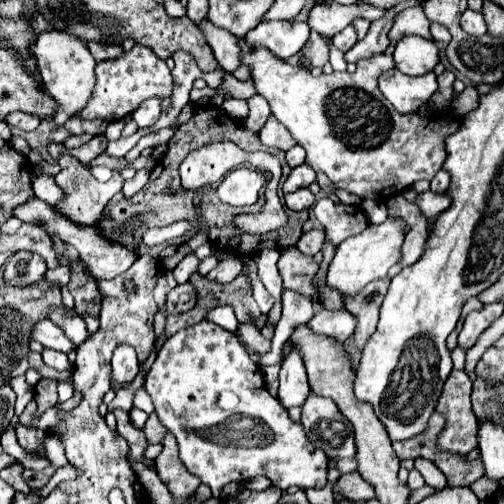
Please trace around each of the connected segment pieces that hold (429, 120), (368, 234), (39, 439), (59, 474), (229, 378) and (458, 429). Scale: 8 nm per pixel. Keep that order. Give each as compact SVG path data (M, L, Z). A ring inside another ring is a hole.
M239 38L241 46L241 64L251 66L251 78L255 82L257 92L267 98L273 116L293 134L297 144L301 144L307 150L307 160L315 172L325 172L327 178L335 184L335 188L349 190L361 198L373 198L373 200L387 200L389 196L395 196L409 186L413 186L417 180L433 180L433 176L439 172L439 168L445 162L445 138L451 136L459 126L461 120L447 120L443 122L441 116L419 116L413 114L401 114L385 100L381 94L377 80L383 72L395 68L391 54L377 54L365 60L357 62L357 72L333 72L333 74L321 74L313 78L307 70L285 64L283 60L275 58L265 48L251 50L243 38Z
M389 216L383 224L379 224L379 226L371 224L369 228L365 228L365 232L359 232L357 236L351 236L349 240L341 242L337 246L333 262L329 266L327 284L333 286L333 288L337 288L341 294L355 296L371 280L387 276L389 268L395 266L401 260L401 244L405 240L405 234L407 234L405 220Z
M17 424L15 426L17 430L17 438L19 438L19 444L35 454L35 456L43 456L43 440L45 440L45 432L41 432L39 428L33 428L33 426L23 426L23 424Z
M70 464L65 465L56 470L56 473L51 477L49 482L41 489L37 490L37 494L41 497L41 500L46 498L61 481L68 480L76 477L77 472Z
M203 320L201 324L171 336L157 354L145 388L153 398L161 424L177 438L179 458L191 474L211 486L213 496L221 496L221 488L229 482L247 482L259 474L267 476L273 486L281 490L287 490L289 486L297 486L301 490L323 488L327 484L325 452L309 442L303 426L293 422L287 410L281 408L279 400L267 392L263 372L251 362L245 348L229 330Z
M451 370L437 412L447 416L447 424L437 440L439 448L469 454L477 448L477 416L471 408L471 378L465 370Z

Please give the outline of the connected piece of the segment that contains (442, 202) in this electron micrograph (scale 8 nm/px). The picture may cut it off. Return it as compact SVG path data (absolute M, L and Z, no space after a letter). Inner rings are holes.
M431 190L419 194L415 202L417 202L419 208L423 210L423 214L425 214L427 218L431 218L431 220L435 220L435 218L437 218L441 212L445 212L445 208L449 208L449 204L451 204L447 192L435 194L435 192L431 192Z

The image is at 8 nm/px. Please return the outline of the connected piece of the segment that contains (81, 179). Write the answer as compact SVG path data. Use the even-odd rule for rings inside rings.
M61 156L61 158L59 158L59 164L61 164L63 170L55 176L55 182L57 182L57 186L63 190L63 200L61 200L57 206L53 206L53 210L57 210L57 214L61 214L61 216L67 216L69 220L73 220L73 222L79 224L79 226L93 226L95 220L103 216L103 208L107 206L107 202L109 202L115 194L121 192L123 182L125 182L125 178L121 176L121 170L115 170L109 182L99 184L99 182L91 176L91 172L89 172L79 160L75 160L75 158L71 158L71 156Z

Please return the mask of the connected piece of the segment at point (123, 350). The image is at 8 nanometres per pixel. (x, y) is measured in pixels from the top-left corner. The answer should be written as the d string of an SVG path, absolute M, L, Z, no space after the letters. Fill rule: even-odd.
M119 344L113 352L111 366L113 366L113 380L117 384L129 384L139 372L139 360L135 348L129 344Z

